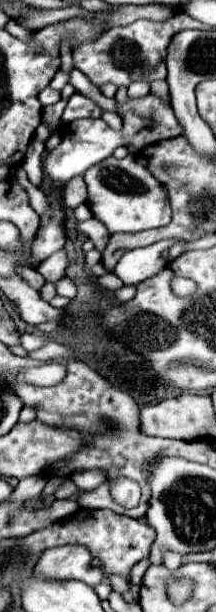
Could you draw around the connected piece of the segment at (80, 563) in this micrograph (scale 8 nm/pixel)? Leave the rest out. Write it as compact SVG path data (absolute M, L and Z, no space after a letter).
M63 545L47 549L35 565L35 571L47 579L79 579L91 587L109 583L103 569L93 567L91 551L83 545Z

